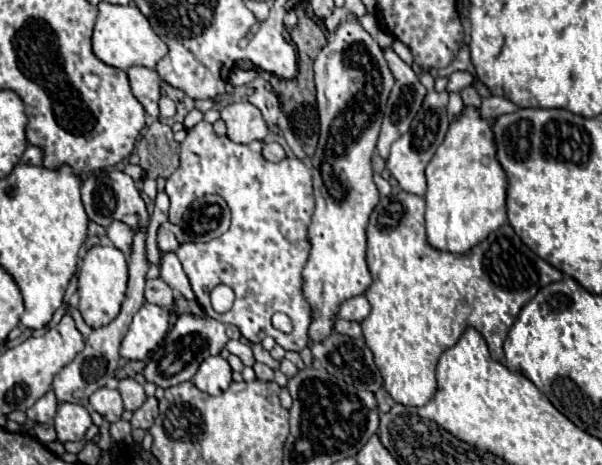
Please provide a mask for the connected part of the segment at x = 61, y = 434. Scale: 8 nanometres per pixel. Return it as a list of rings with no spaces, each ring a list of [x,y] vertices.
[[[60,403],[56,417],[54,417],[54,427],[58,441],[80,441],[84,439],[88,427],[92,425],[92,417],[86,407],[78,403]]]

